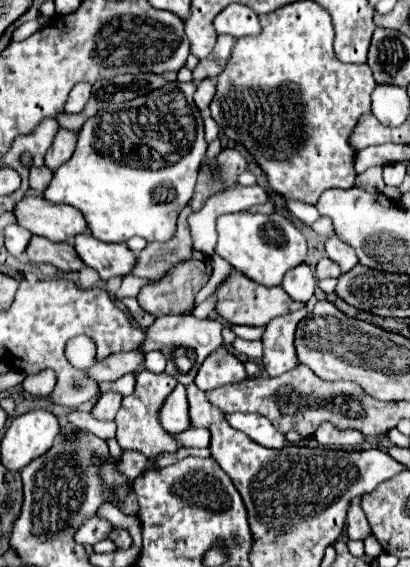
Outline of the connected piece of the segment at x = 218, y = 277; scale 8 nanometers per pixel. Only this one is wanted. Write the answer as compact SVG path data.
M213 254L211 257L212 275L208 283L197 293L194 306L200 304L208 298L215 289L231 274L234 268L223 258L217 254Z

